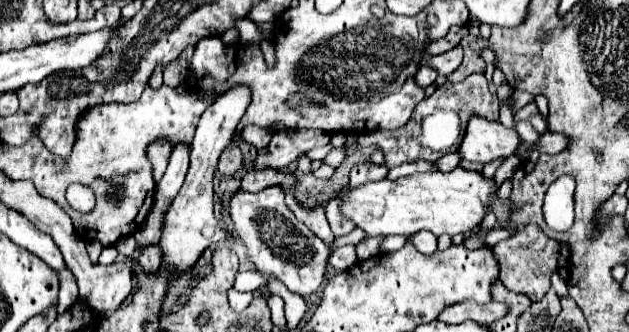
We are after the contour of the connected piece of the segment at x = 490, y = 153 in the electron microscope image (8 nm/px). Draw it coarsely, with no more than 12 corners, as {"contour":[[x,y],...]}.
{"contour":[[473,115],[459,147],[463,161],[509,157],[517,131]]}

